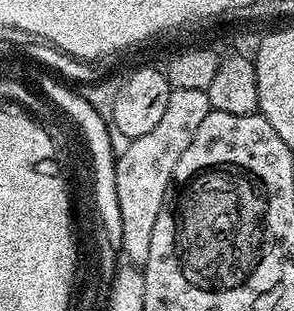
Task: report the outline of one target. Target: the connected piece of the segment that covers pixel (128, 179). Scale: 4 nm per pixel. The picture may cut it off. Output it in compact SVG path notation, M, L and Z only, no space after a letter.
M172 89L161 121L150 132L145 132L145 136L131 139L125 156L115 159L115 187L120 208L117 232L123 241L128 263L145 264L149 260L149 240L153 240L153 224L157 224L157 216L167 195L173 168L177 168L181 152L189 148L193 132L197 132L201 120L205 120L210 111L211 105L206 90Z

